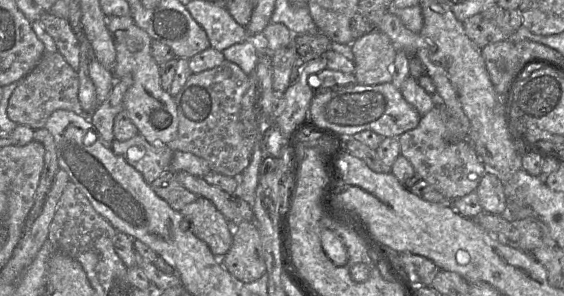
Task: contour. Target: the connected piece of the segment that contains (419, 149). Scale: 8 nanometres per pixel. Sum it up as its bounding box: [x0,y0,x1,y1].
[398,94,488,200]

